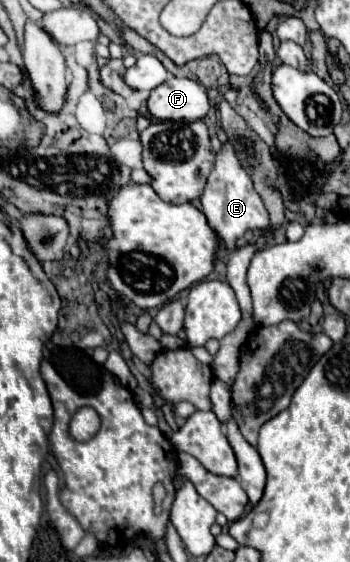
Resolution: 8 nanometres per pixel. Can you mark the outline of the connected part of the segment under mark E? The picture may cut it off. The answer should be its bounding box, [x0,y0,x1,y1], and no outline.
[201,142,269,264]

